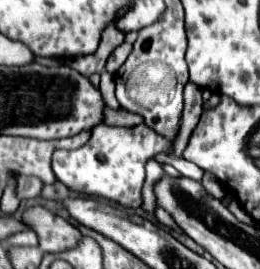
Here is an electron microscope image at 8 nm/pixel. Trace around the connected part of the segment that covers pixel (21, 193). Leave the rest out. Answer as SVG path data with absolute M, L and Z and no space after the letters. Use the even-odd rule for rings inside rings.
M27 175L17 177L17 197L21 199L37 197L41 189L43 189L43 181L39 181L39 177L27 177Z

